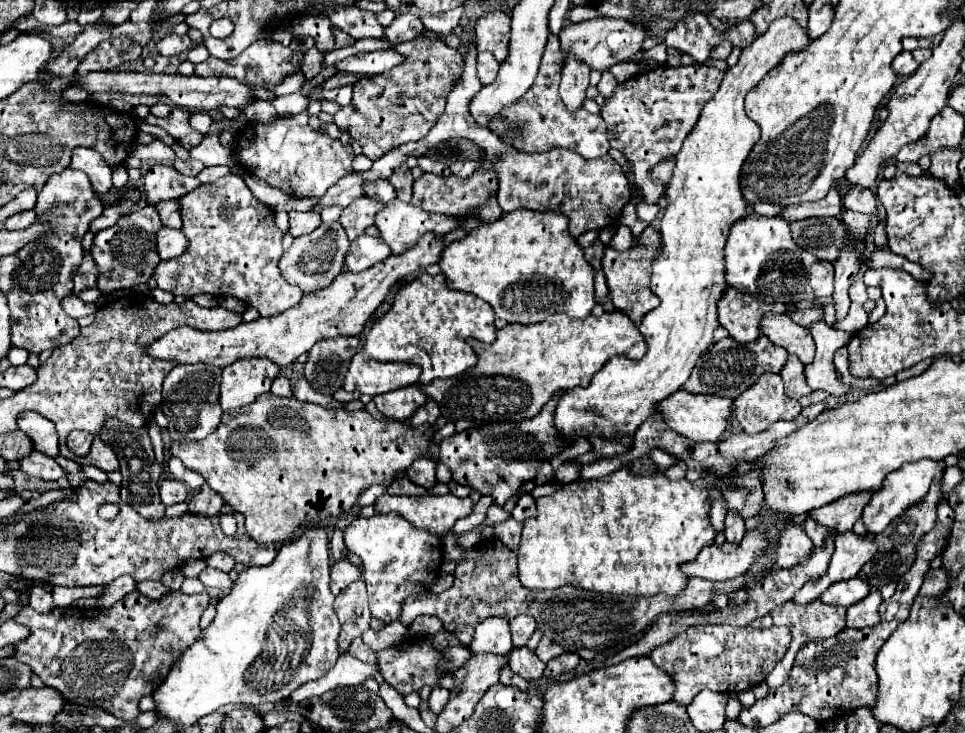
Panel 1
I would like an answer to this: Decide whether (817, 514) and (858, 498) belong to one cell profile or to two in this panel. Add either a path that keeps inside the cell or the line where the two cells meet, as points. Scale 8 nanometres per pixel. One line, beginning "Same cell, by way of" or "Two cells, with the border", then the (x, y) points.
Same cell, by way of (839, 511)

